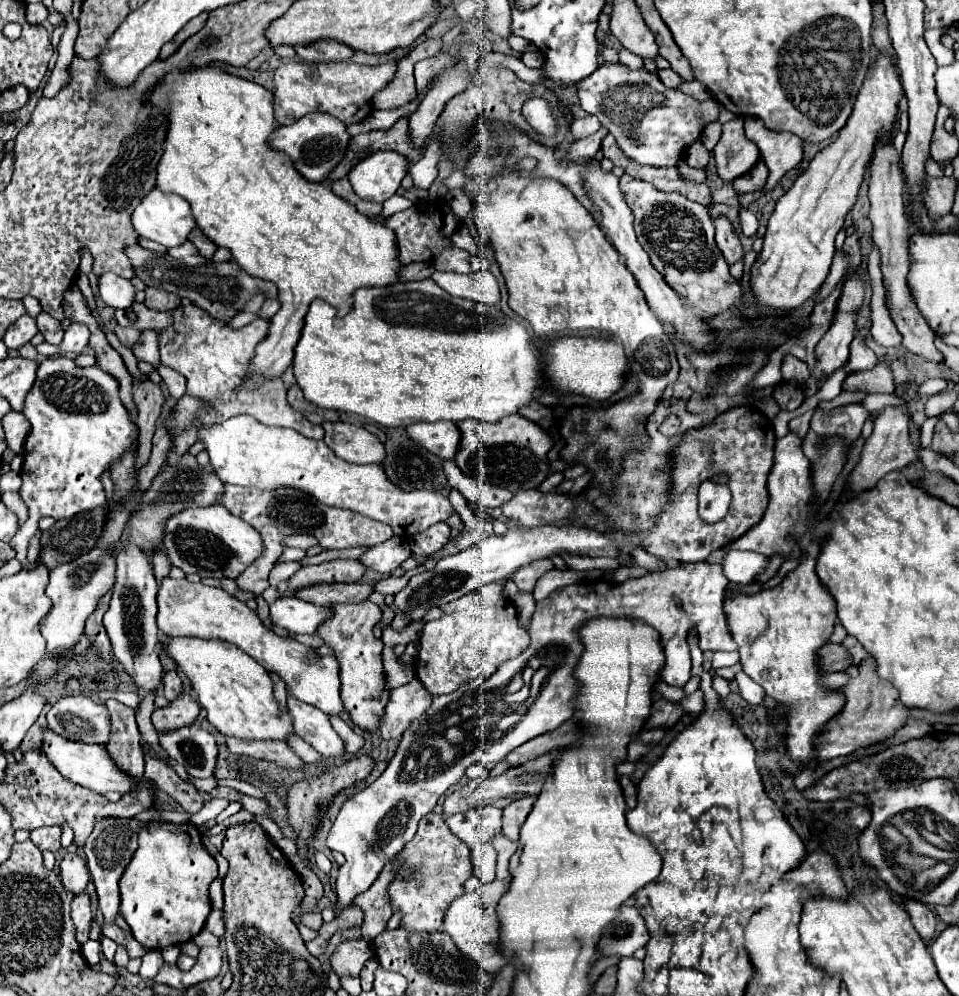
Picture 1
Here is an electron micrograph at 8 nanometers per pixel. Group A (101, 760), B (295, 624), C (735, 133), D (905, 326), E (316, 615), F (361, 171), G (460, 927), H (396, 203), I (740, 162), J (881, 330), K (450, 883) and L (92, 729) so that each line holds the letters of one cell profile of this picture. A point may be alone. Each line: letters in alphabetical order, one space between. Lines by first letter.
A
B E
C I
D
F
G
H
J
K
L

